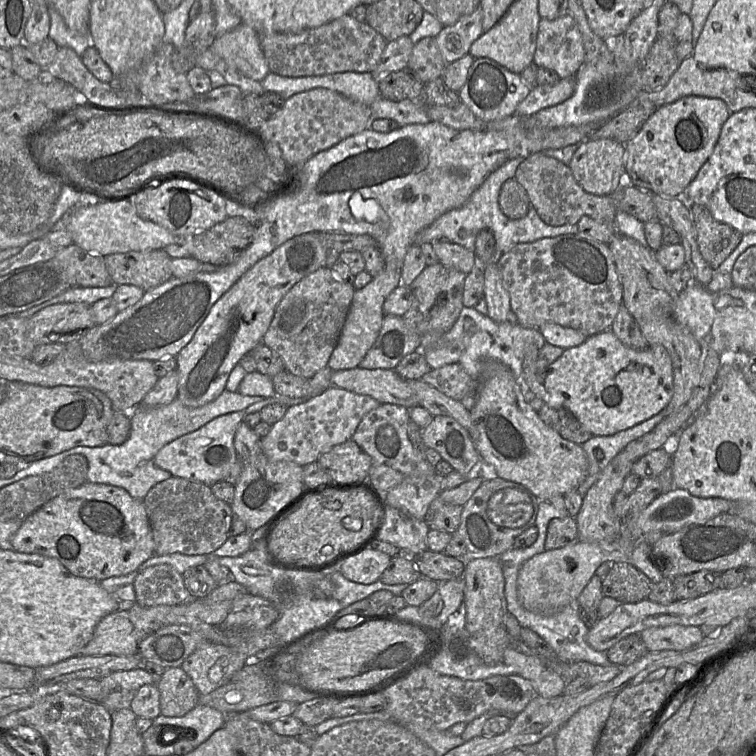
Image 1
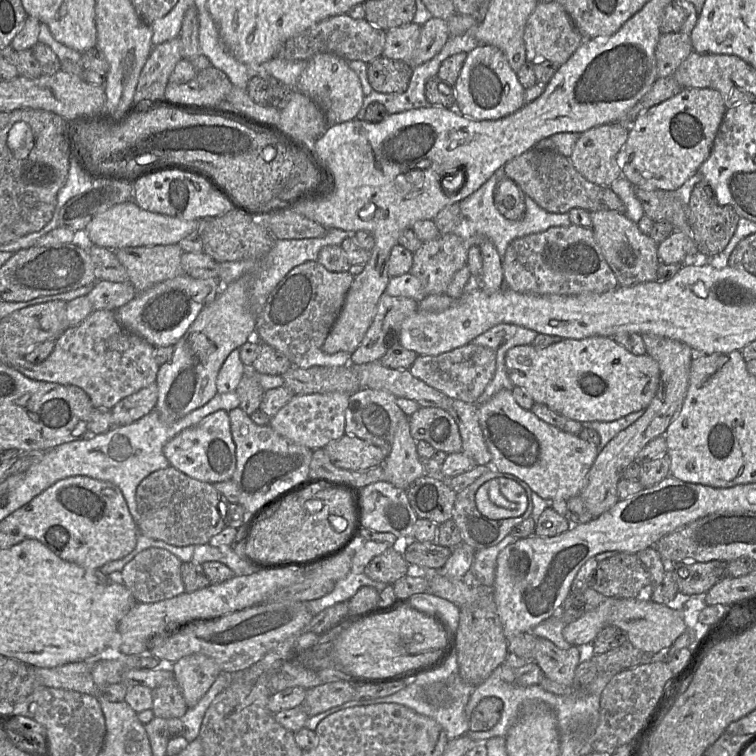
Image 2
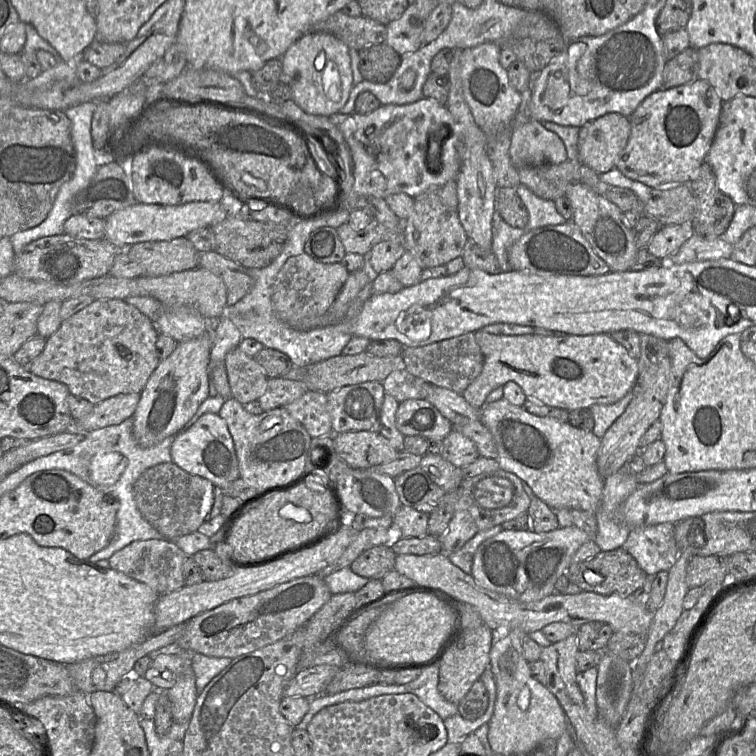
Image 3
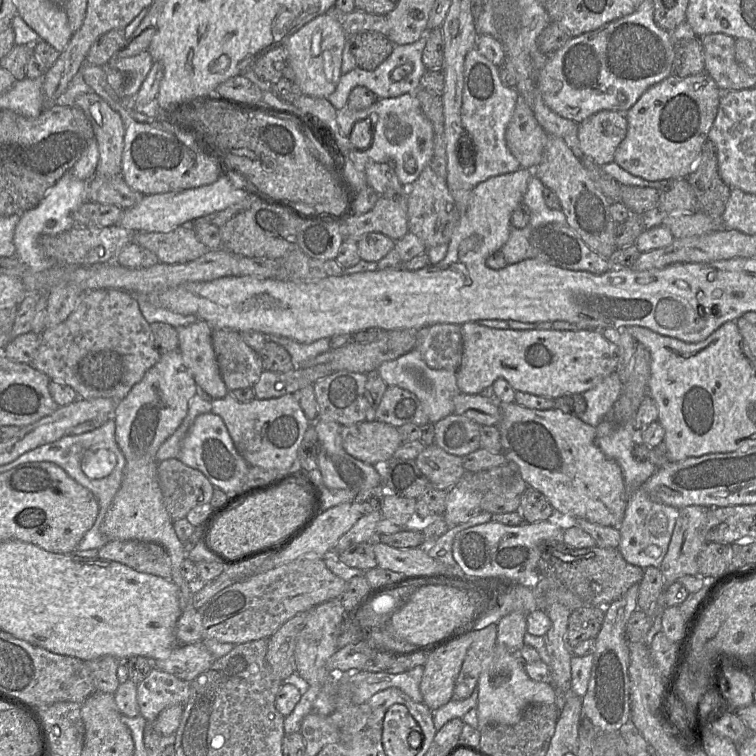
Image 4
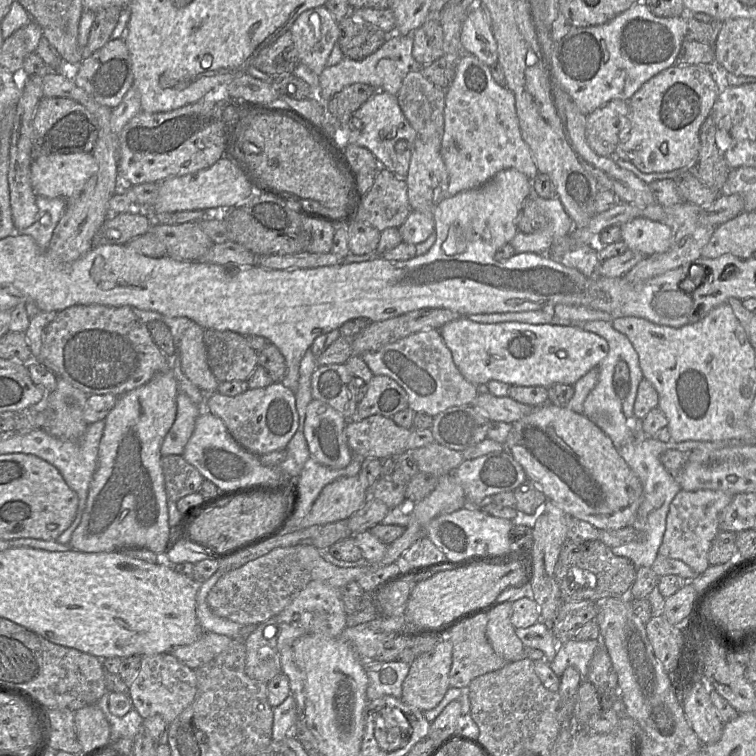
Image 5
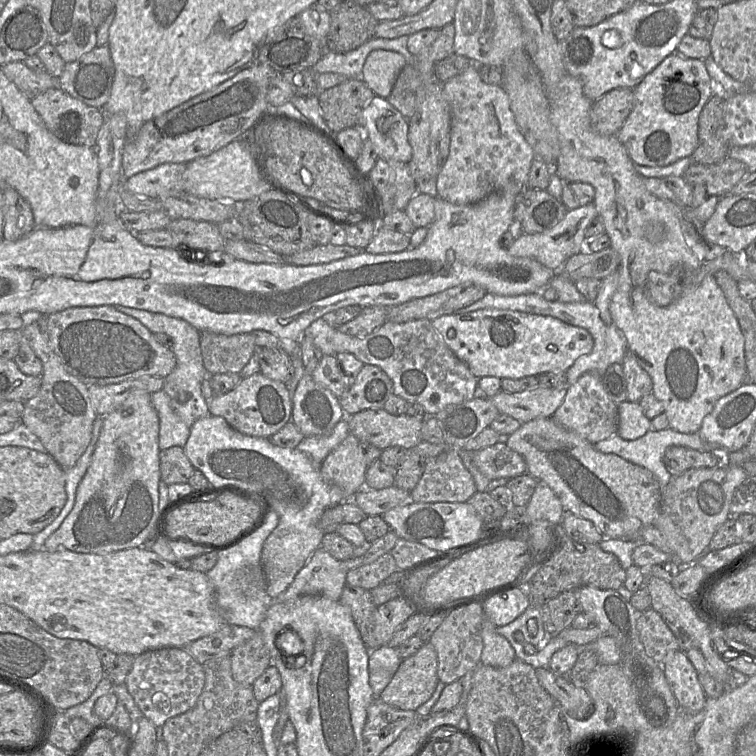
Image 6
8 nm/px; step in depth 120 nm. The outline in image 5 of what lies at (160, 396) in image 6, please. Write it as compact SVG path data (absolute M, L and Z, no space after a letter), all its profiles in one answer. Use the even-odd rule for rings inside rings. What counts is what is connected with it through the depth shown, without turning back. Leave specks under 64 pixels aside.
M178 393L176 404L176 418L162 442L161 456L182 455L194 431L196 419L207 411L207 404L198 406L184 393Z

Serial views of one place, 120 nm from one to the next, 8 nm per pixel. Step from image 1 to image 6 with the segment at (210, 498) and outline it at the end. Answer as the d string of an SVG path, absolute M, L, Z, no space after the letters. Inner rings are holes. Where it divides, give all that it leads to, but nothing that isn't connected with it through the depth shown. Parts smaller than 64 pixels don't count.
M179 446L160 450L159 461L161 480L167 485L187 483L195 470Z

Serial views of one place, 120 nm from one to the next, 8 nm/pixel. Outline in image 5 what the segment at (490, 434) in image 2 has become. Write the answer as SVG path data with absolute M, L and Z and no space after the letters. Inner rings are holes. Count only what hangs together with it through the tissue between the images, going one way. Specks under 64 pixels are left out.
M551 403L534 407L534 410L518 421L512 423L511 431L505 442L505 449L524 469L527 479L536 484L543 492L547 500L560 507L567 516L586 521L599 530L618 530L626 526L632 526L635 521L638 508L642 502L643 485L638 476L620 456L612 440L584 414L578 414L571 409L554 406Z

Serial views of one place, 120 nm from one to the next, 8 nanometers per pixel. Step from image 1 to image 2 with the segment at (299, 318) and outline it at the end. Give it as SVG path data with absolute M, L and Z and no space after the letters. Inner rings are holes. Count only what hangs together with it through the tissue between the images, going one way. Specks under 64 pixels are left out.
M318 261L293 268L273 289L257 317L255 338L283 353L293 363L296 356L323 346L343 307L353 276L331 272Z

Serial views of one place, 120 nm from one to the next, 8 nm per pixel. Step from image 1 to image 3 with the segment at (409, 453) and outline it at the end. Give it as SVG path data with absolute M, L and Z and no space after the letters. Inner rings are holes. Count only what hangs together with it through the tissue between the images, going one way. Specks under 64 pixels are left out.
M382 382L348 385L326 393L333 433L380 432L380 412L385 389Z

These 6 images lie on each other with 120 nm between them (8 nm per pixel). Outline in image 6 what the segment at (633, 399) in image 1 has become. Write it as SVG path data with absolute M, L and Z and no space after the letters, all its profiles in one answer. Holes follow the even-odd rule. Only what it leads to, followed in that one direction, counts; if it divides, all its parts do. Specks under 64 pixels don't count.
M488 308L488 309L480 309L480 310L475 310L466 313L456 312L456 313L442 315L438 318L435 318L431 321L431 323L433 327L436 329L436 331L443 338L448 348L453 352L453 354L460 361L464 362L469 368L470 372L477 378L492 376L500 379L504 379L504 378L520 379L527 376L537 376L541 373L547 373L547 372L564 374L580 356L591 353L594 347L594 340L592 335L584 328L567 324L551 316L527 314L519 311Z

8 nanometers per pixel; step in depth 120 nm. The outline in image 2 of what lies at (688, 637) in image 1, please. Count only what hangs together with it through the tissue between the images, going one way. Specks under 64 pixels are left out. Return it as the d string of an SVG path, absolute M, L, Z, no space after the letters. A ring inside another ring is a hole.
M646 595L637 598L618 598L609 614L609 624L622 629L629 642L637 649L653 657L661 657L671 649L678 637L688 630L683 618L683 609L675 610L666 605L657 604Z

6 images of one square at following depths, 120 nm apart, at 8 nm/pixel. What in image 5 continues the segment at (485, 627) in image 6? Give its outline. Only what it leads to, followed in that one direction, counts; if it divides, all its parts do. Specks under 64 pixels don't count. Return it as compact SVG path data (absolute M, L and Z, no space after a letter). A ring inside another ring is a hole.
M496 603L488 613L486 635L492 648L505 661L524 658L524 645L511 622L512 603Z

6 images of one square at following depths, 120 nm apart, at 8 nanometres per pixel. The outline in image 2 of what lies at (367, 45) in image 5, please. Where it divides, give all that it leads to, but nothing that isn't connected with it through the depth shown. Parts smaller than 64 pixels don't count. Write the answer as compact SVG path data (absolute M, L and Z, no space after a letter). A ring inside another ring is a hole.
M383 55L367 64L368 81L379 93L402 93L409 86L413 65Z

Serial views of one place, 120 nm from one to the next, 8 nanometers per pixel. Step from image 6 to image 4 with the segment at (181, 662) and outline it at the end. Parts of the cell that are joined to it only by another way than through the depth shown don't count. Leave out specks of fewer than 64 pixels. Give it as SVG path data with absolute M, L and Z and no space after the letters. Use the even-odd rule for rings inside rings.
M155 667L137 685L139 714L148 723L153 723L161 711L169 706L185 706L189 696L190 682Z

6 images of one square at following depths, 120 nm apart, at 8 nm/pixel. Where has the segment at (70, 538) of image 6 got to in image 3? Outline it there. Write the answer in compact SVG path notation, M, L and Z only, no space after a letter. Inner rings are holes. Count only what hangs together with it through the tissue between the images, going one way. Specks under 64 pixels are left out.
M209 328L203 335L179 342L167 358L160 360L140 392L140 400L131 417L133 435L141 446L153 446L179 433L200 404L209 397L211 347Z

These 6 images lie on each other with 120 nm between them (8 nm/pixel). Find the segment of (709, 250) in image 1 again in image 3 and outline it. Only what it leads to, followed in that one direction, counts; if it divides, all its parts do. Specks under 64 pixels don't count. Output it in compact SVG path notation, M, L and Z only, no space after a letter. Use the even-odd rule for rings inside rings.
M705 161L688 185L695 200L695 212L689 222L692 232L705 238L720 237L733 218L735 203L719 190L715 174Z

